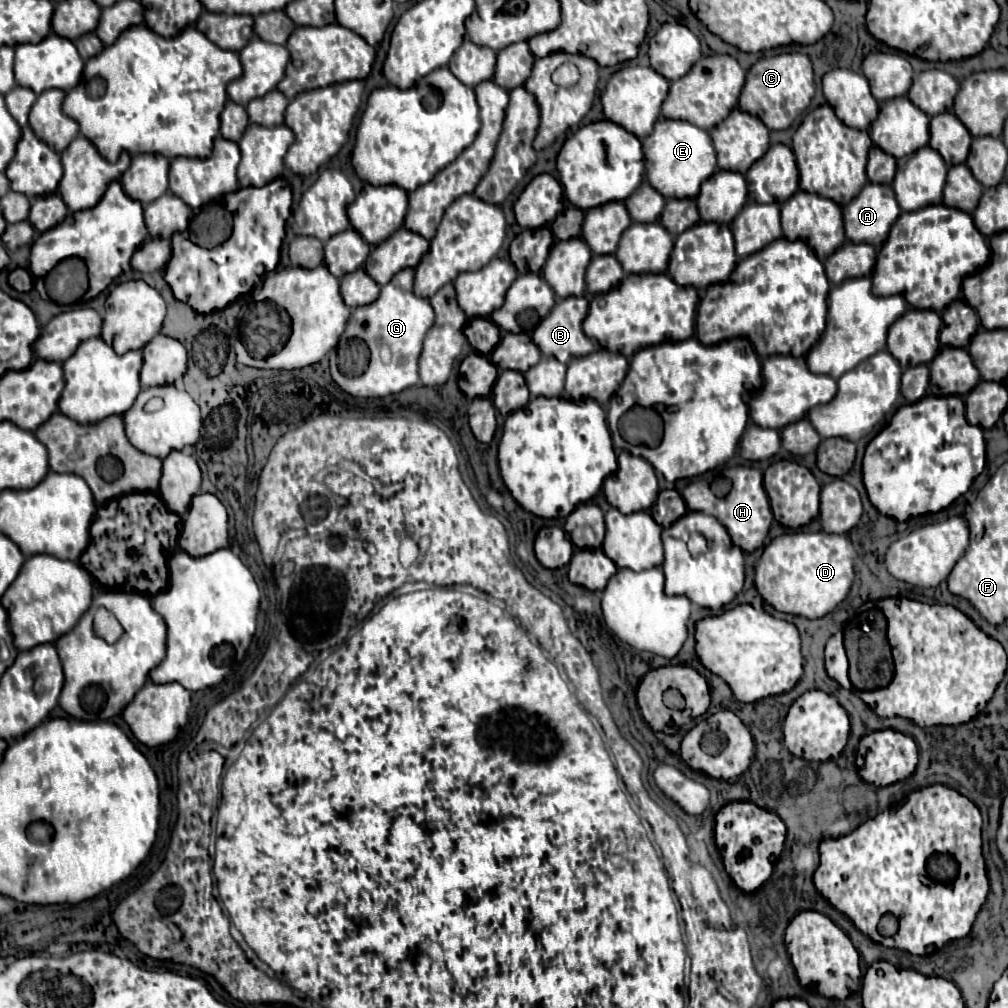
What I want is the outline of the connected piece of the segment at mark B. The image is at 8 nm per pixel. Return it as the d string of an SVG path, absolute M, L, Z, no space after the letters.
M568 296L566 300L558 300L556 306L550 310L550 316L546 316L546 320L542 320L542 324L538 324L538 328L534 328L534 332L532 332L534 344L538 344L542 354L554 356L556 360L560 360L564 364L570 362L572 358L590 354L594 350L594 344L582 330L582 320L586 318L586 312L588 312L588 300L584 296L580 296L580 298Z

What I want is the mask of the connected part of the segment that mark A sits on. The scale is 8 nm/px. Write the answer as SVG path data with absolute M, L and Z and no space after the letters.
M868 182L862 192L842 208L844 230L850 242L880 246L900 216L892 186Z

